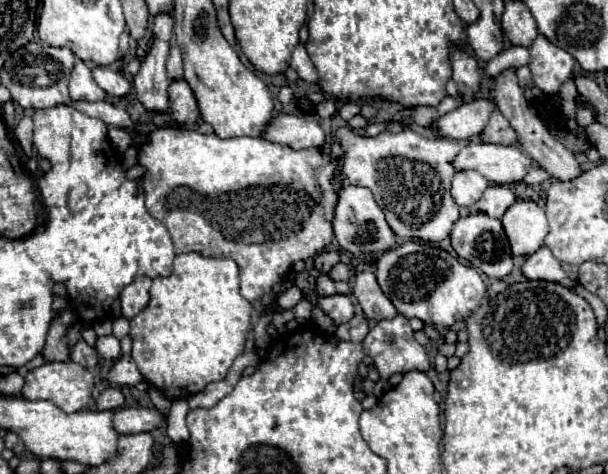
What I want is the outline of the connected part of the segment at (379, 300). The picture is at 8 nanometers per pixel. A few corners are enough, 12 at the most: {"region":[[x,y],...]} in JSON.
{"region":[[358,272],[352,292],[372,320],[398,316],[374,272]]}

